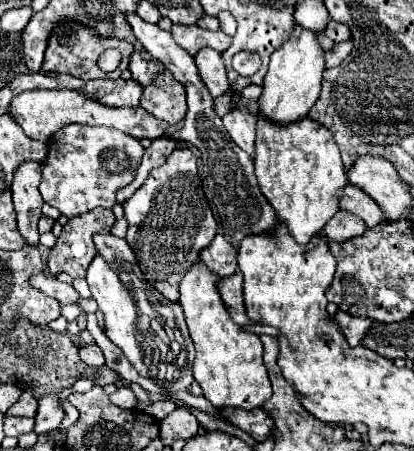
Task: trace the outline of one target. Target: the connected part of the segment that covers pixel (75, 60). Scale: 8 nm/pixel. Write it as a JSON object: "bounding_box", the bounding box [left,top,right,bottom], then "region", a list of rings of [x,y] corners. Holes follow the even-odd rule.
{"bounding_box":[42,24,134,80],"region":[[[74,24],[72,30],[54,30],[48,38],[48,48],[46,48],[46,54],[44,54],[44,64],[42,64],[42,72],[58,72],[58,74],[70,74],[74,78],[80,78],[80,80],[96,80],[96,78],[114,78],[118,80],[120,74],[128,68],[128,58],[130,54],[134,52],[134,44],[124,40],[124,38],[104,38],[104,36],[98,36],[96,30],[84,26],[84,24]],[[106,48],[118,48],[122,52],[122,62],[118,66],[118,70],[106,74],[98,68],[96,60],[98,56],[106,50]]]}

